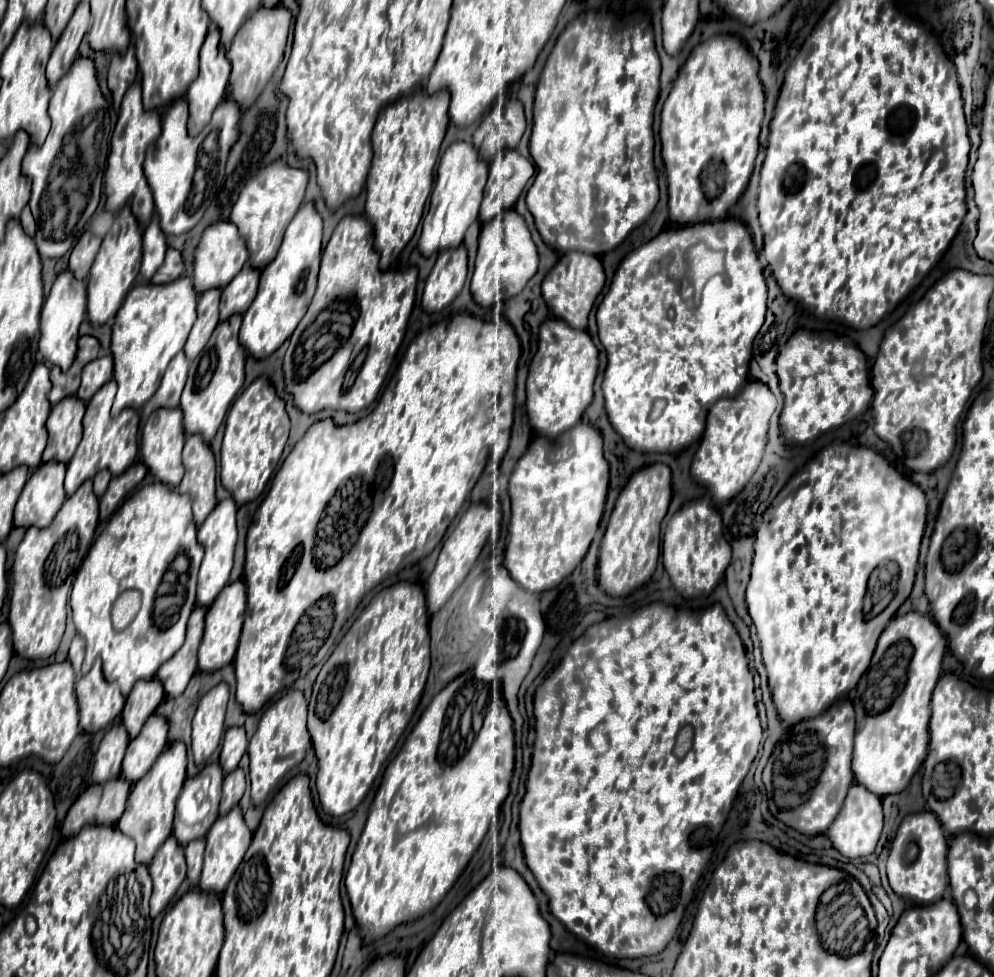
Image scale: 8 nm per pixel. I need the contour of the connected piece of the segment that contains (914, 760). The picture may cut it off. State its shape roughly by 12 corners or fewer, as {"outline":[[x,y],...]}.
{"outline":[[895,616],[857,684],[853,774],[883,798],[925,760],[947,642]]}

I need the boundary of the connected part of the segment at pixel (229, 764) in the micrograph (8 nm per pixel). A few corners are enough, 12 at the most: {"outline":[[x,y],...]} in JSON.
{"outline":[[243,726],[225,730],[221,768],[225,774],[237,768],[247,750]]}

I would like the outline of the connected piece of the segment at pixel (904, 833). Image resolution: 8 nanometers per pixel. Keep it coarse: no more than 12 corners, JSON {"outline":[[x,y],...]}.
{"outline":[[907,814],[887,858],[891,888],[931,904],[947,888],[947,838]]}

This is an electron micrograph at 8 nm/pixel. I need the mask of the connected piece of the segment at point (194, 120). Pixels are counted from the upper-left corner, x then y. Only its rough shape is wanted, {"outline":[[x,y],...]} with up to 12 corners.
{"outline":[[219,30],[199,54],[199,74],[187,90],[189,130],[199,132],[225,96],[231,64]]}

